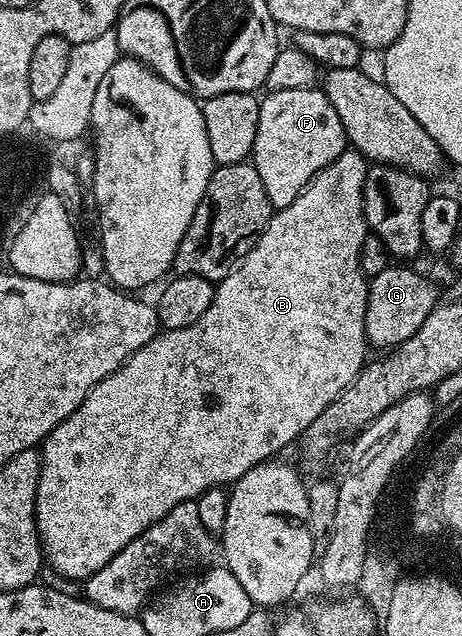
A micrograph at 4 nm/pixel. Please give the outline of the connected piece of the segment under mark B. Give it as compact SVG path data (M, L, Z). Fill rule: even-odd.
M347 147L331 165L326 165L315 178L308 183L289 203L289 207L276 209L272 212L265 231L260 233L257 243L232 269L231 274L215 285L213 303L197 323L189 323L189 327L180 329L163 329L153 340L141 347L117 371L113 371L97 387L85 395L81 407L69 415L41 443L41 479L37 483L37 499L35 500L35 526L39 532L39 543L43 547L43 556L48 566L52 565L63 577L82 583L92 577L125 543L133 543L141 531L145 531L153 523L157 523L177 503L195 501L202 493L210 489L230 487L234 485L245 471L265 460L274 458L286 445L302 438L311 426L329 407L348 389L353 379L363 369L368 360L369 346L365 335L365 309L367 307L367 291L369 278L361 271L361 243L369 235L365 211L363 210L363 188L369 161L355 148Z

